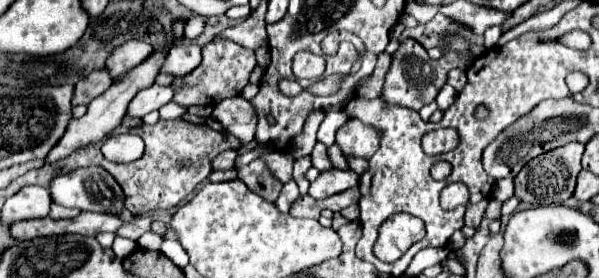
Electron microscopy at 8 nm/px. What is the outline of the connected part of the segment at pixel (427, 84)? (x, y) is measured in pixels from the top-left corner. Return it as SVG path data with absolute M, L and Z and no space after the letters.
M405 38L399 42L397 52L391 56L391 66L385 76L385 86L381 92L381 100L395 106L405 106L411 110L421 110L425 104L431 104L435 96L439 94L441 86L447 80L447 72L451 68L461 68L461 62L453 62L449 54L445 54L441 60L429 58L427 50L413 38Z

